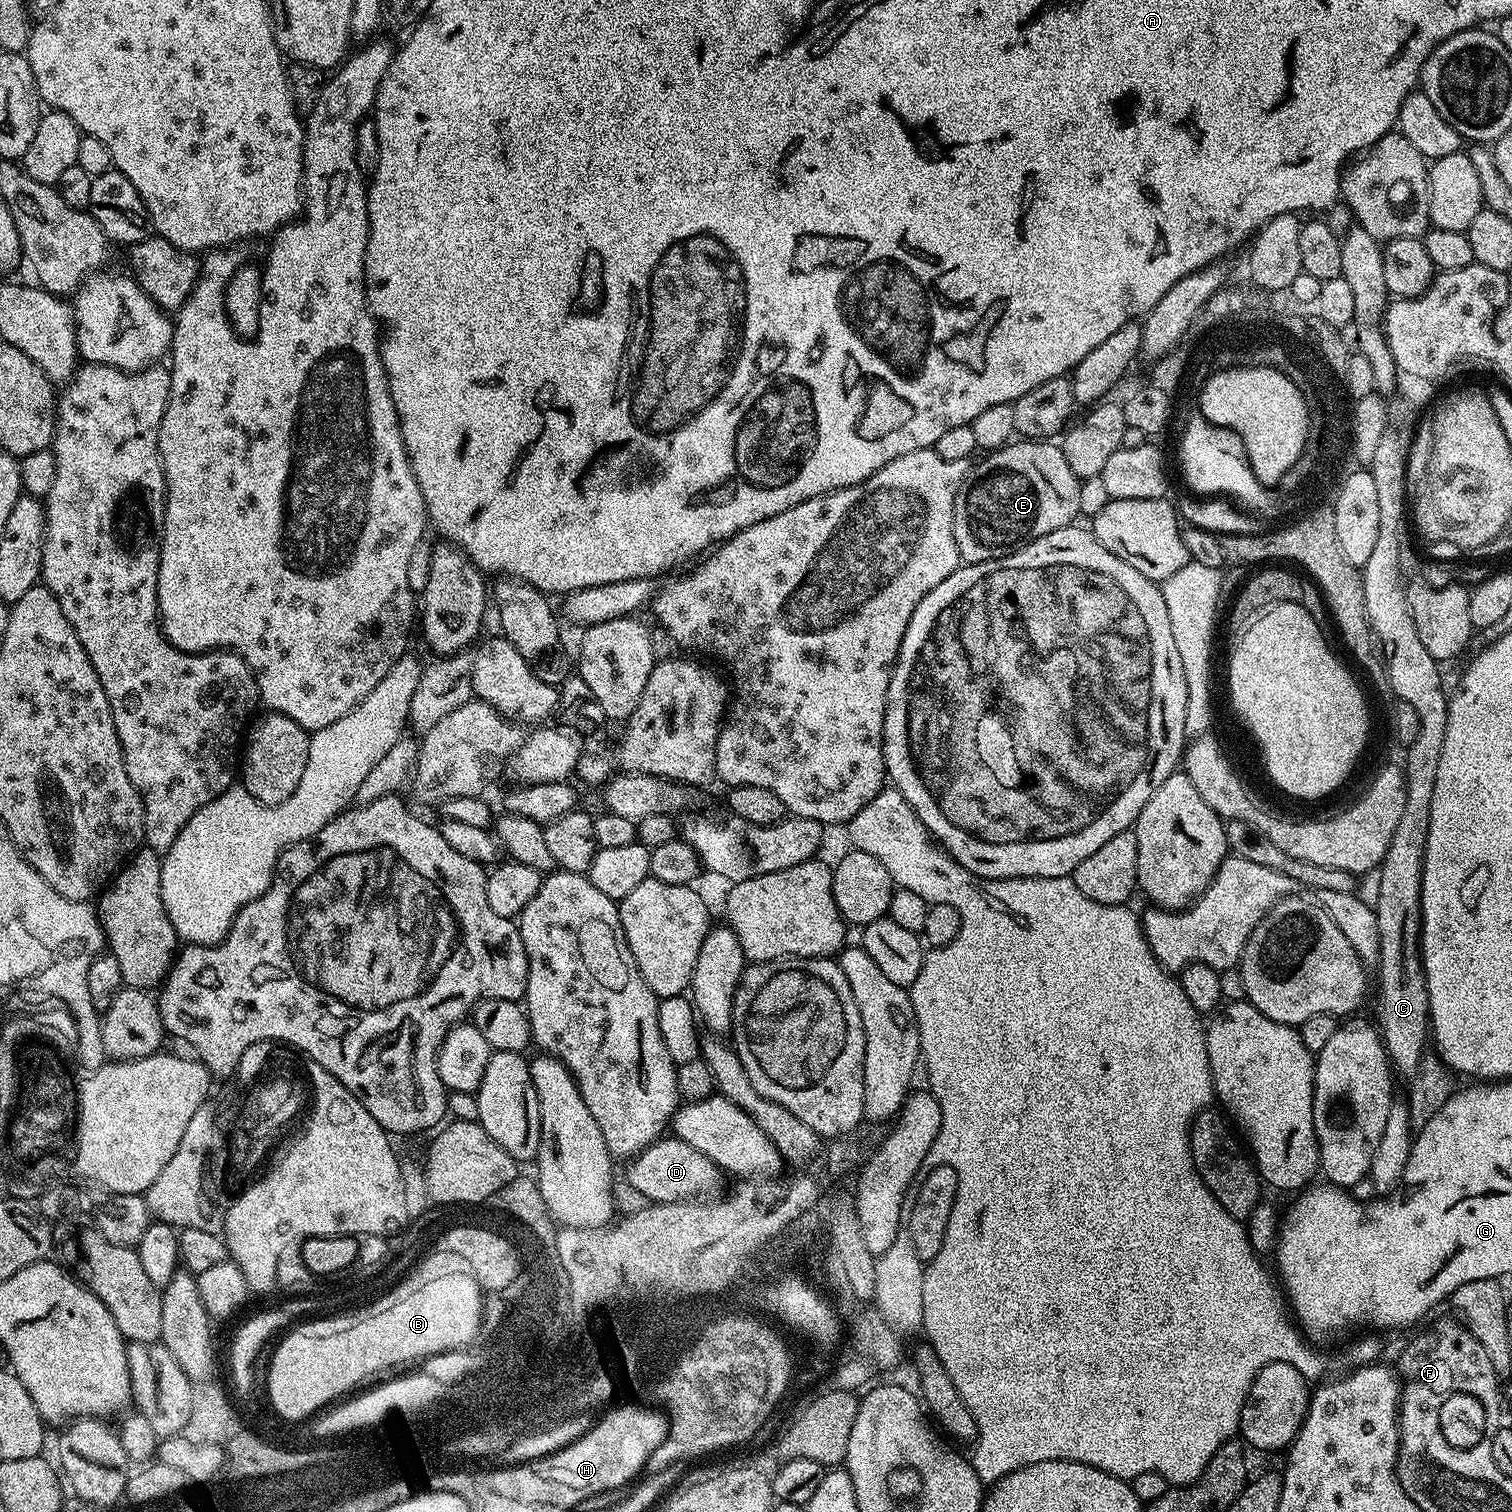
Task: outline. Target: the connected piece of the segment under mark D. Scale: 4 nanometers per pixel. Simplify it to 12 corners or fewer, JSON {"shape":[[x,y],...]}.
{"shape":[[661,1138],[627,1161],[647,1201],[703,1197],[722,1170],[706,1154]]}

